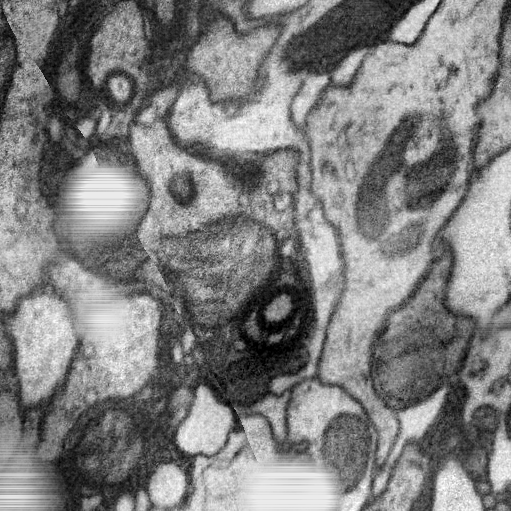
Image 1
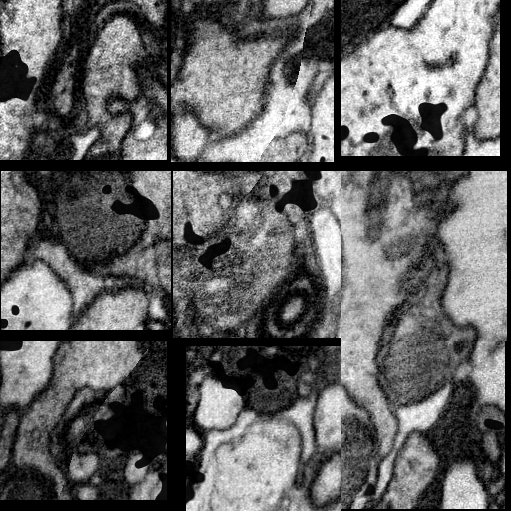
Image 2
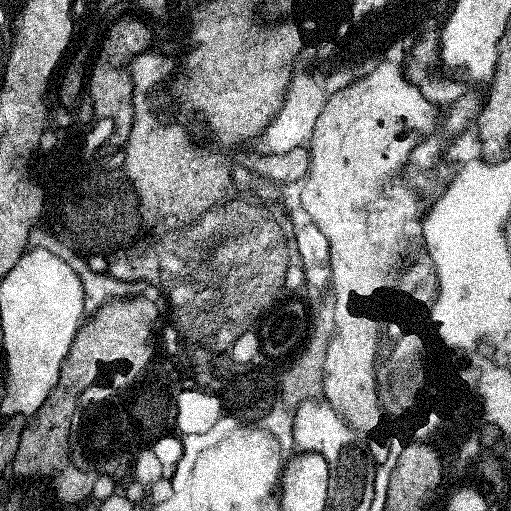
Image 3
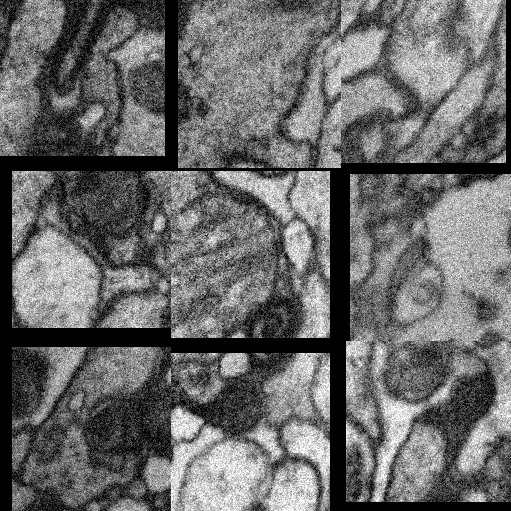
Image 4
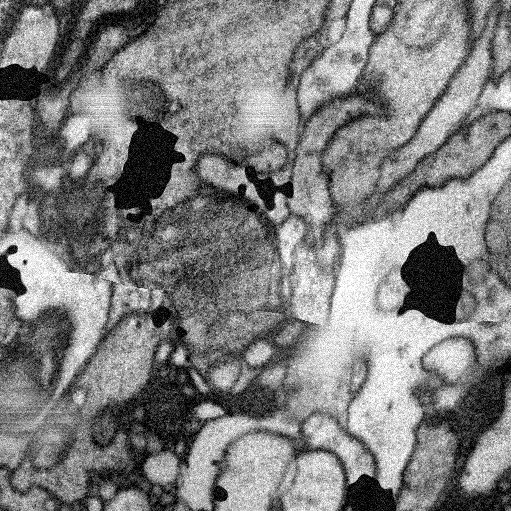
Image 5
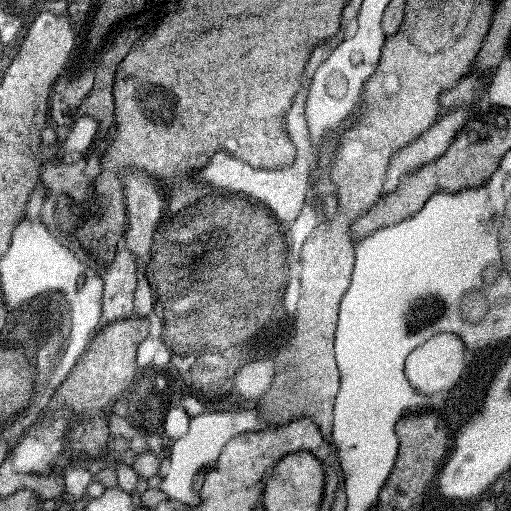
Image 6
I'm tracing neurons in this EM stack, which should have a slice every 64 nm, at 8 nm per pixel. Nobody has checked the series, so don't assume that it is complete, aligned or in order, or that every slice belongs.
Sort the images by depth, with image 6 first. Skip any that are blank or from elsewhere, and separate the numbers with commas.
6, 5, 4, 3, 2, 1

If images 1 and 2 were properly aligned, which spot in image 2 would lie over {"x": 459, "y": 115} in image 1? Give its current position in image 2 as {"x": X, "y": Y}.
{"x": 460, "y": 100}

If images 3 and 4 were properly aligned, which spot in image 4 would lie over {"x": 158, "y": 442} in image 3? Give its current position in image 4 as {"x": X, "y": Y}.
{"x": 170, "y": 448}

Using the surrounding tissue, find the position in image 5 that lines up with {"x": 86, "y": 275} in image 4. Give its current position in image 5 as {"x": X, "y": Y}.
{"x": 88, "y": 289}

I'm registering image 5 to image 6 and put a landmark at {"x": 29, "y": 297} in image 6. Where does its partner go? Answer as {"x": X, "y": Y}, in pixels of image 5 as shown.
{"x": 43, "y": 298}

